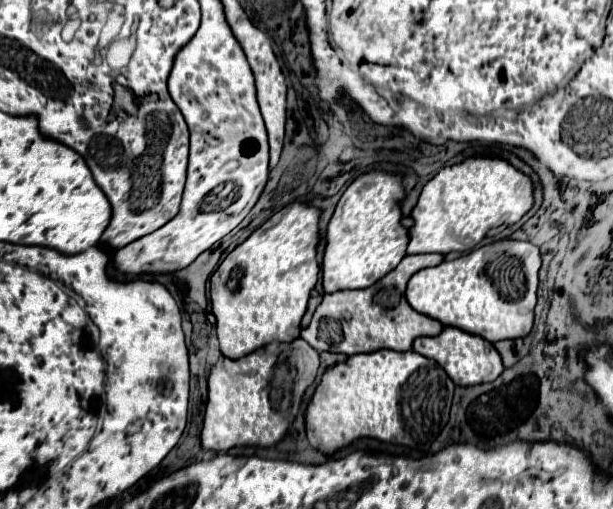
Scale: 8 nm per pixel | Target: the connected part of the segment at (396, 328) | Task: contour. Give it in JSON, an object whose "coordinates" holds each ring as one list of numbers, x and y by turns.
{"coordinates":[[416,254,404,256,402,262,378,280,374,286,364,290,342,290,334,294,324,294,322,304,316,308,312,322,306,330,302,330,302,338,316,348,318,352,340,352,346,356,360,352,374,352,382,348,390,350,410,350,412,340,418,336,438,336,442,332,442,324,430,316,418,314,406,300,406,284,410,276,426,266,438,266,442,262,442,254]]}

